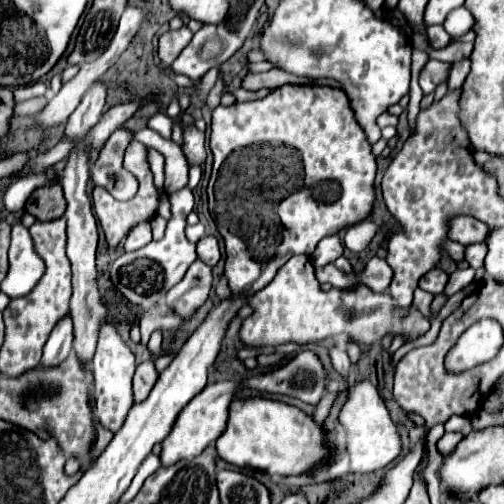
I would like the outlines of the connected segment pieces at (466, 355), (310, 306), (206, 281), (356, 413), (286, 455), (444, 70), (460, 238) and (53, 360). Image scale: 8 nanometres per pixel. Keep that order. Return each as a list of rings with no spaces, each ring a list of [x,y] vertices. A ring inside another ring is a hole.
[[[480,320],[470,326],[446,356],[450,372],[462,372],[496,356],[502,344],[502,328],[496,320]]]
[[[309,256],[290,258],[274,276],[274,280],[250,298],[250,306],[254,314],[244,320],[240,338],[246,346],[262,348],[262,346],[282,346],[288,342],[308,344],[320,342],[338,334],[346,334],[354,342],[364,346],[376,344],[376,340],[392,334],[404,336],[406,340],[416,340],[430,329],[431,323],[424,318],[418,308],[412,304],[410,310],[402,310],[396,306],[390,294],[374,294],[366,286],[356,286],[352,290],[332,288],[328,292],[320,290],[314,266]]]
[[[196,260],[186,276],[166,294],[168,308],[182,316],[182,320],[190,320],[194,312],[208,300],[212,290],[212,268]]]
[[[360,382],[350,390],[348,402],[340,412],[340,422],[348,432],[346,450],[350,454],[350,472],[356,472],[356,474],[374,472],[374,470],[386,468],[400,456],[402,438],[400,438],[398,426],[392,422],[384,400],[380,398],[378,390],[370,382]]]
[[[250,398],[236,400],[232,404],[228,428],[218,438],[216,450],[220,458],[240,468],[250,466],[264,470],[270,476],[302,476],[330,462],[332,450],[326,446],[326,440],[328,432],[324,430],[324,426],[314,422],[300,408],[278,400]]]
[[[428,60],[426,68],[422,68],[420,72],[420,88],[424,96],[432,94],[442,82],[446,82],[448,74],[450,74],[450,64],[440,60]]]
[[[452,216],[448,222],[448,236],[454,242],[460,242],[464,246],[484,242],[484,236],[488,232],[488,226],[472,216]]]
[[[66,314],[54,326],[54,330],[46,342],[44,356],[42,356],[40,364],[60,364],[62,360],[66,360],[68,354],[72,352],[72,342],[74,342],[72,318],[70,318],[70,314]]]

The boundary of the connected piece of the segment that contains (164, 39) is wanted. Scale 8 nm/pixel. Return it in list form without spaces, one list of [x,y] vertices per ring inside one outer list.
[[[182,26],[178,30],[168,30],[166,34],[162,34],[158,42],[160,70],[168,68],[174,62],[174,58],[188,46],[190,40],[192,40],[192,32],[188,26]]]

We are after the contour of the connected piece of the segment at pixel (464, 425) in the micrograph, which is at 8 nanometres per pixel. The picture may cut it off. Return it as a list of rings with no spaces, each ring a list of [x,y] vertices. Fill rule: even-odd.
[[[450,416],[444,426],[446,426],[446,432],[462,432],[462,434],[470,434],[472,432],[470,420],[466,420],[462,416]]]

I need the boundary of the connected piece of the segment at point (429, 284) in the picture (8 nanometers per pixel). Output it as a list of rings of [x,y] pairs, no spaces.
[[[432,268],[430,272],[426,272],[426,274],[422,276],[420,288],[426,290],[426,292],[432,292],[432,294],[440,294],[440,292],[444,290],[446,282],[448,282],[446,272],[440,270],[440,268]]]

